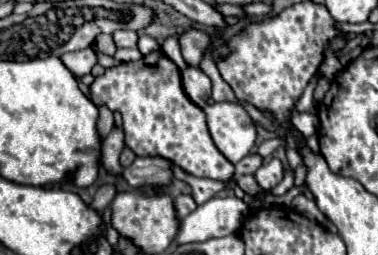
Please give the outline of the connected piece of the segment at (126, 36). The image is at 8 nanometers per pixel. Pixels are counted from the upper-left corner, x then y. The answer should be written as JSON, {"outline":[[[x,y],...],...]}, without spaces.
{"outline":[[[116,31],[114,41],[116,41],[116,47],[136,47],[138,33],[134,33],[134,31]]]}

